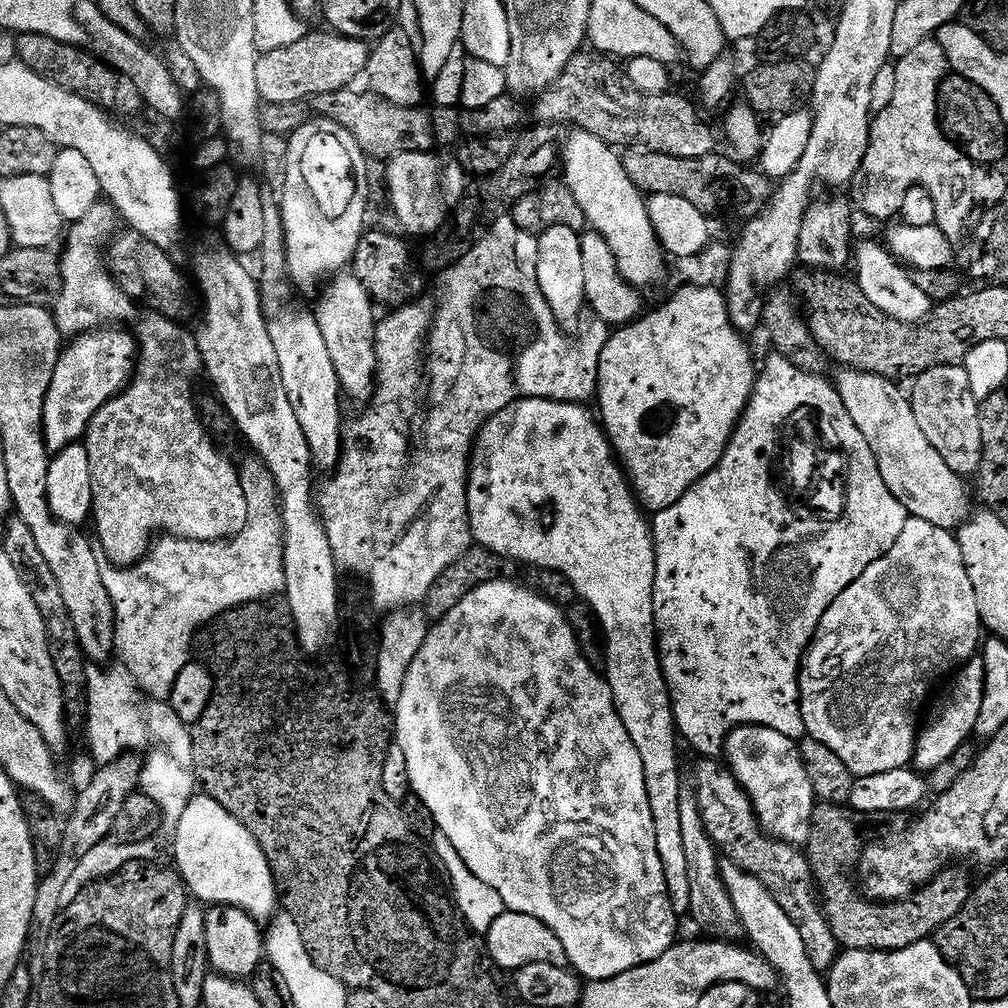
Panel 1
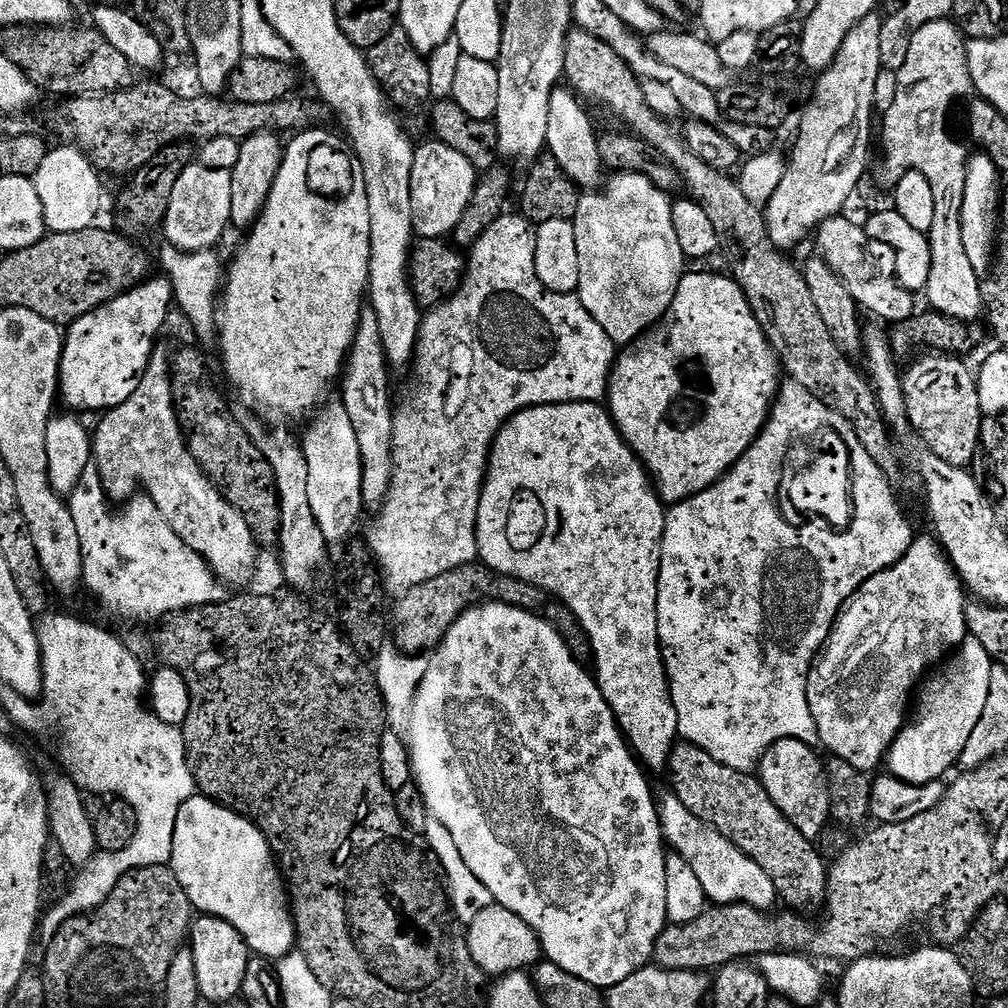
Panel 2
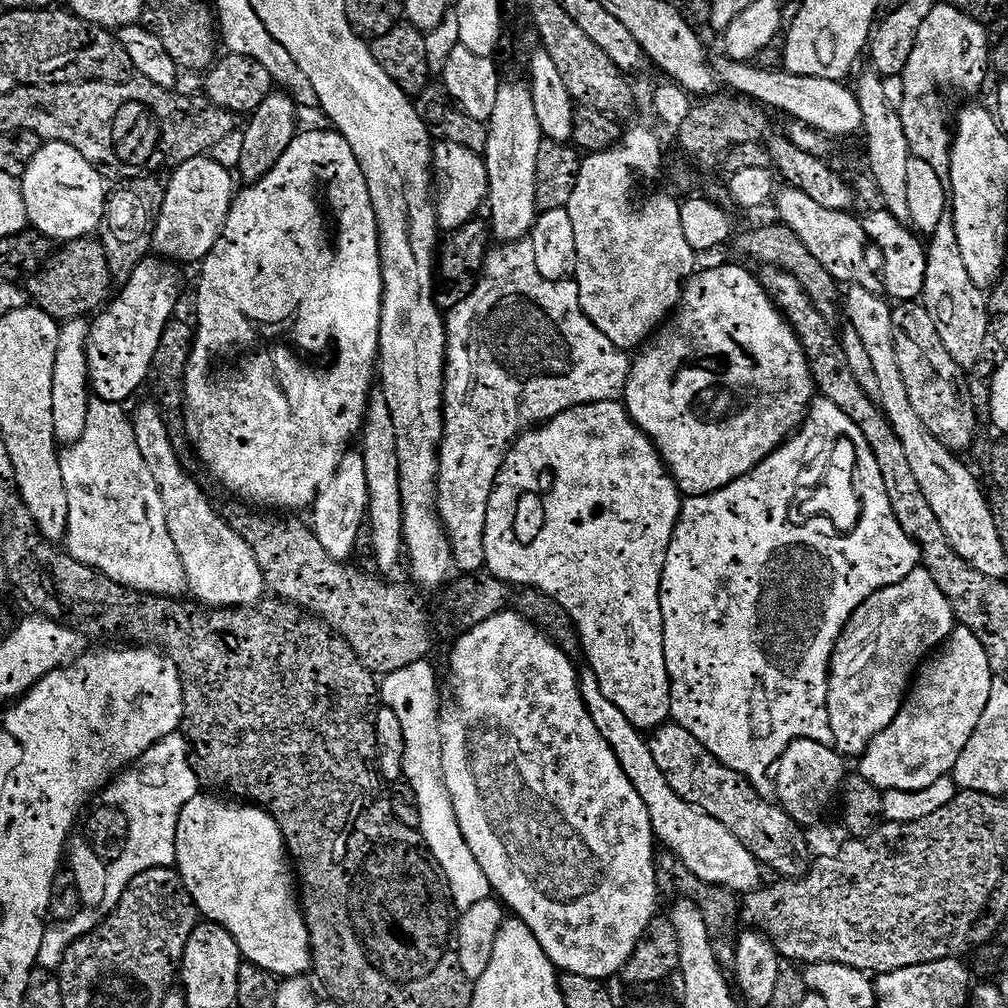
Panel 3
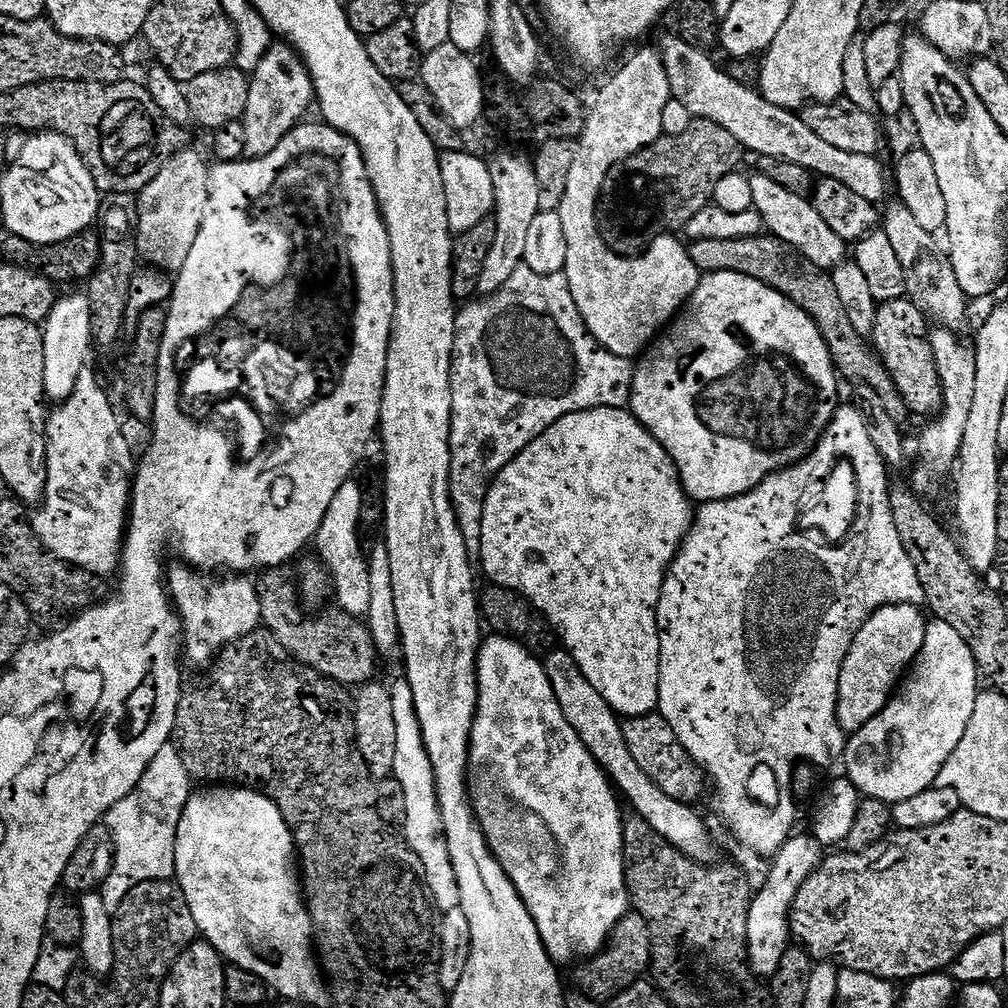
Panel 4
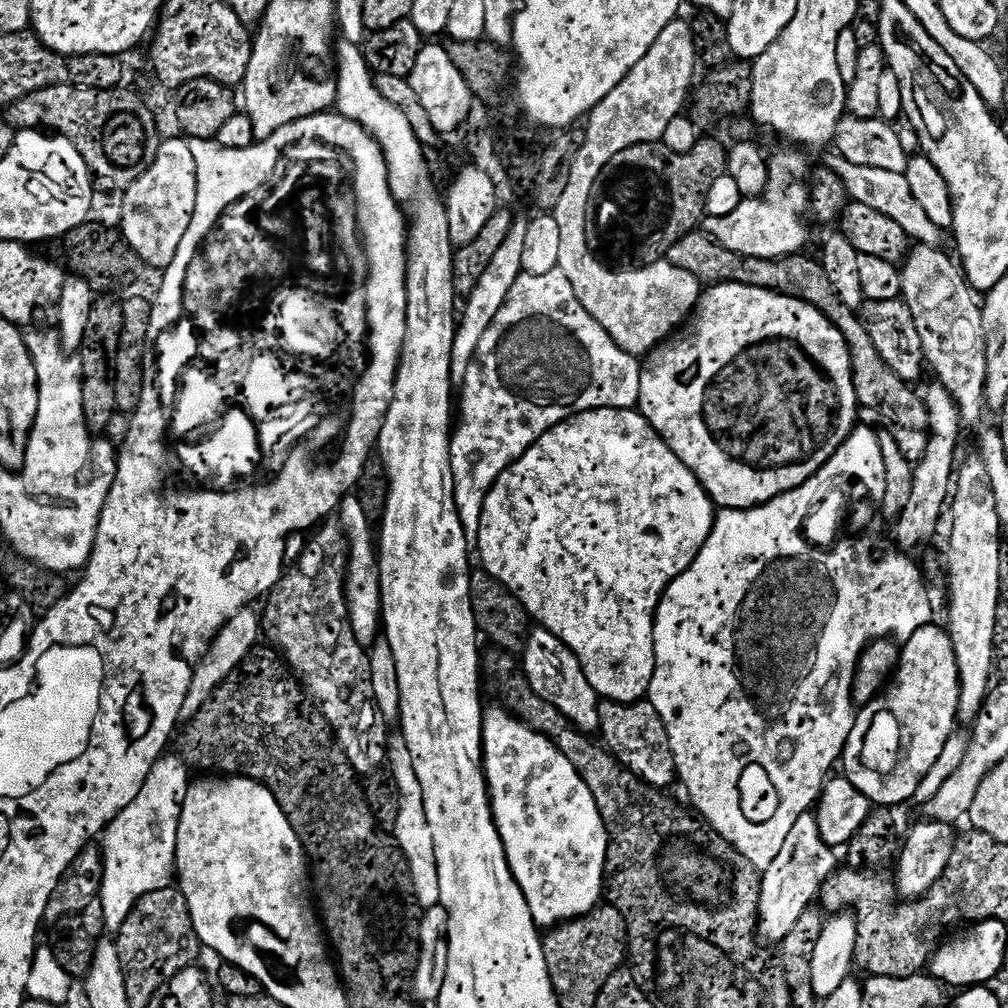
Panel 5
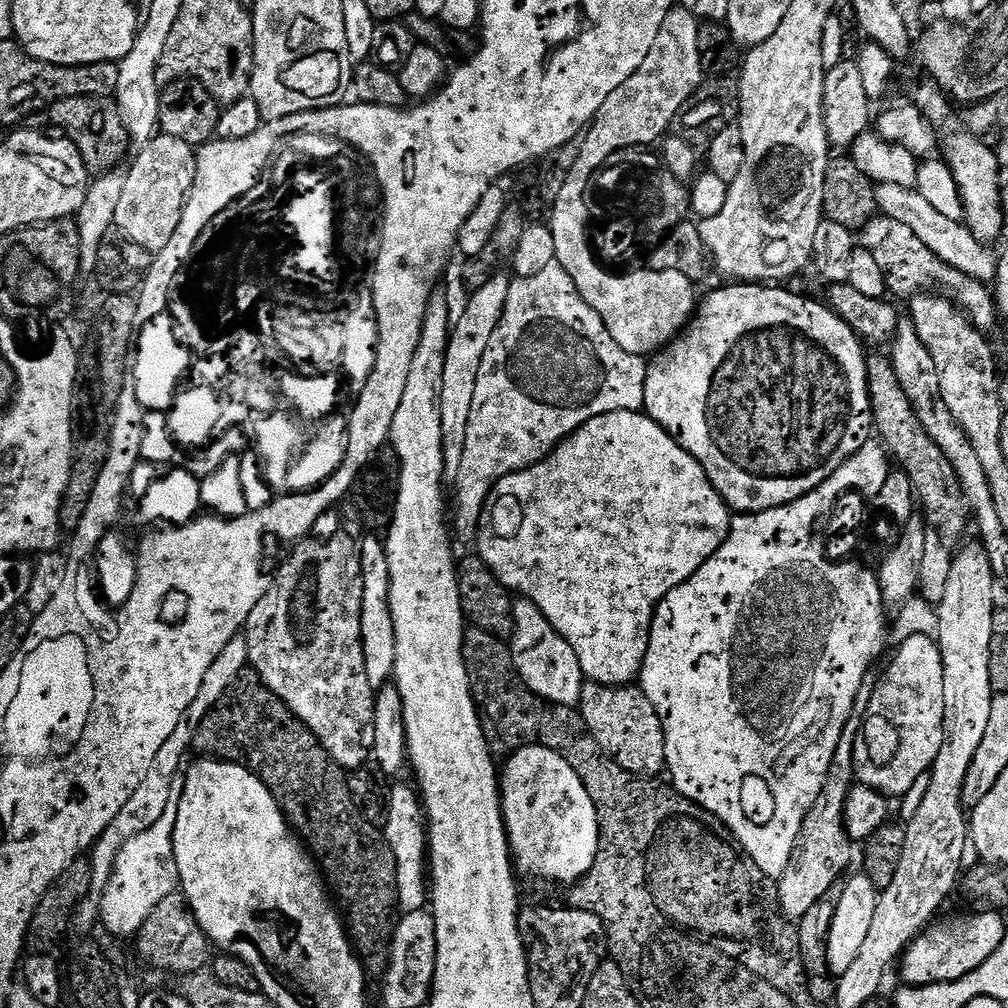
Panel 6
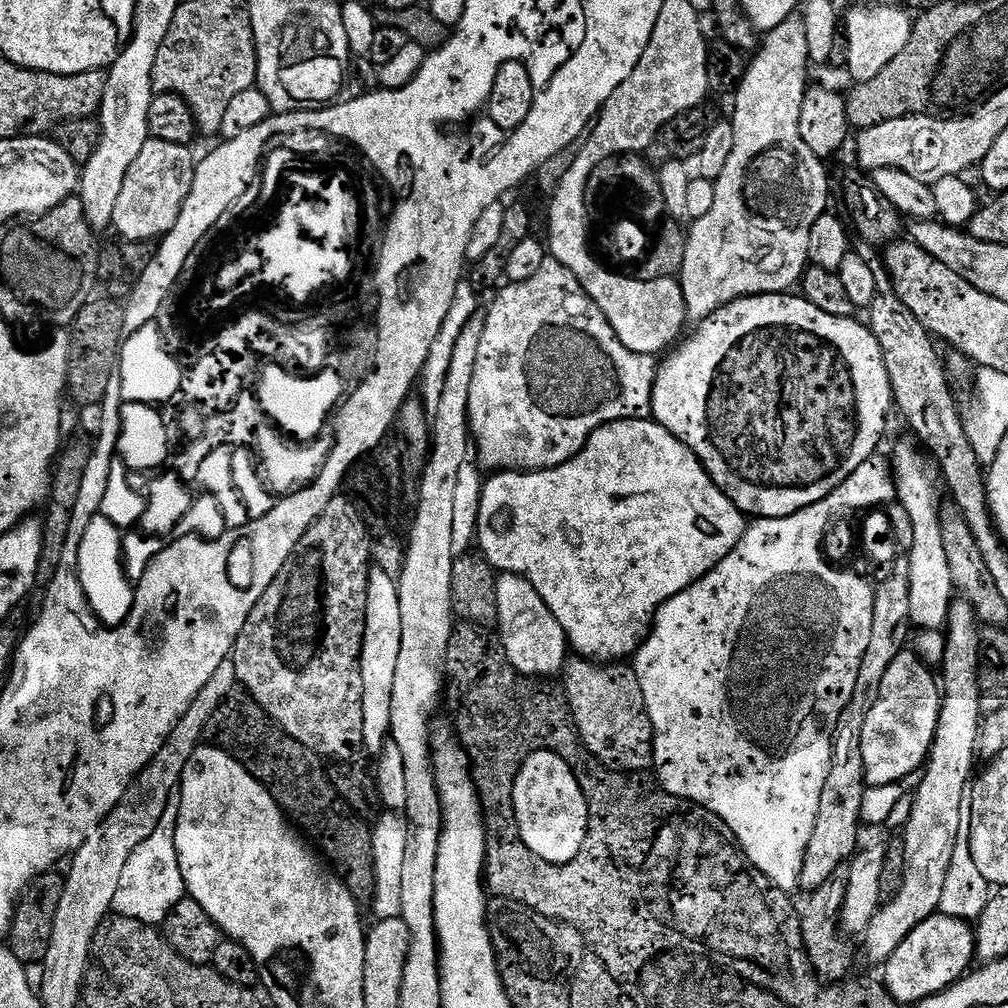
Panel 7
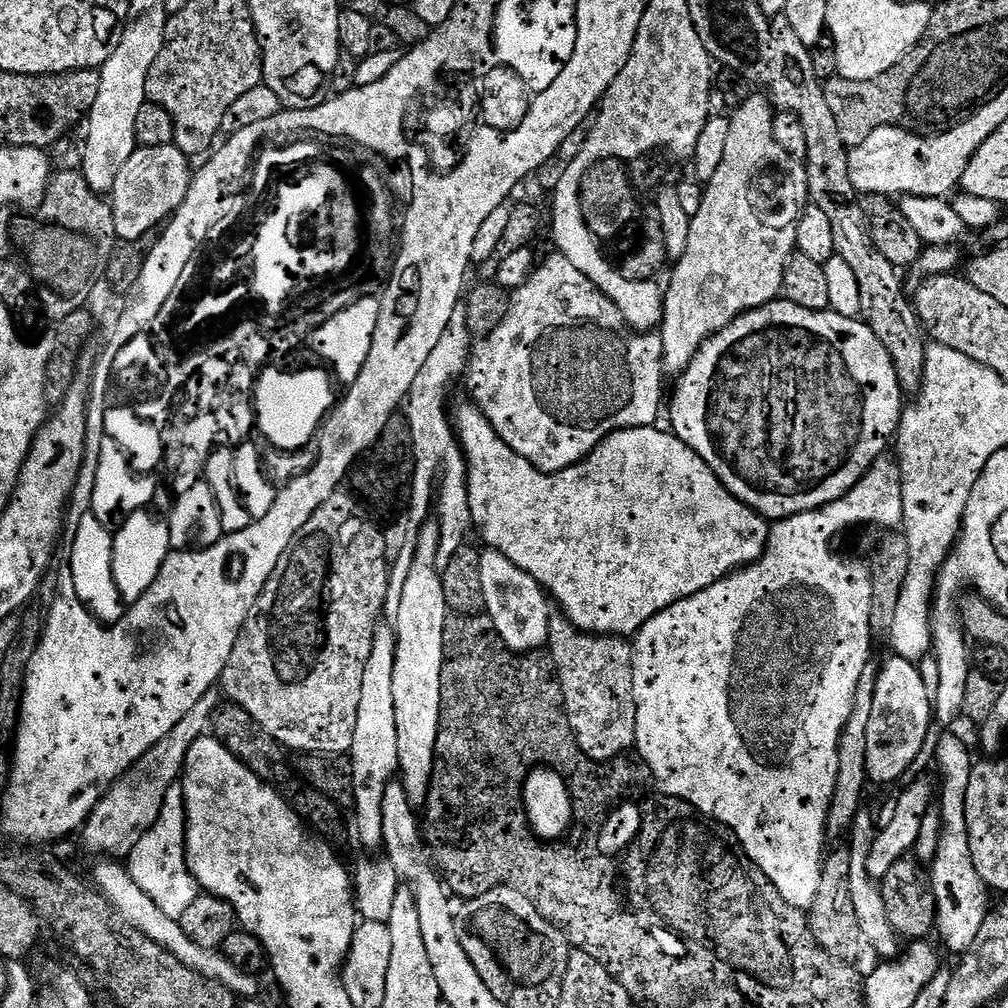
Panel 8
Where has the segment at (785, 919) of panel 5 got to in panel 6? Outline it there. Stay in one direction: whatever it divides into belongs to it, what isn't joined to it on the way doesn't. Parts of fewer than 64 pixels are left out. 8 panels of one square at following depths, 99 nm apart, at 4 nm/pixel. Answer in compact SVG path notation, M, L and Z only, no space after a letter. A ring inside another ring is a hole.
M870 674L862 682L852 707L852 716L842 730L842 738L838 742L838 750L834 750L834 758L830 762L830 770L826 774L826 782L822 782L822 794L814 806L807 812L803 820L800 839L797 848L791 855L790 865L778 878L777 888L780 896L781 909L790 916L801 916L810 910L814 903L825 899L832 886L841 879L840 874L849 866L852 860L853 841L844 827L844 808L856 775L854 750L856 737L860 734L860 727L864 725L864 713L870 706L870 698L874 694L878 680Z

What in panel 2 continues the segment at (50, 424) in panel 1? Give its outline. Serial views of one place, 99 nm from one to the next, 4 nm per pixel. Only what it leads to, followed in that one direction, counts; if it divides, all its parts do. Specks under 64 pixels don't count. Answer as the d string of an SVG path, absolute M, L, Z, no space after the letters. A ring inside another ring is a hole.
M149 277L67 327L58 392L71 411L105 412L116 408L128 401L141 384L156 346L153 339L163 328L175 301L170 280L159 277Z

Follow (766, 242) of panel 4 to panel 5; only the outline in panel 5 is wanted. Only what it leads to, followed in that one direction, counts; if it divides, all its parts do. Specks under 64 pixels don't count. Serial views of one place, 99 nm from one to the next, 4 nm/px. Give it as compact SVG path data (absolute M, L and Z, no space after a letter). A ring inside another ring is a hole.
M697 230L687 232L678 242L674 242L668 251L669 264L694 274L694 278L701 285L714 284L745 284L755 288L765 288L790 298L798 298L810 306L814 306L834 325L841 334L841 338L848 348L849 362L852 364L852 382L856 391L856 402L861 409L872 412L872 416L881 425L881 429L888 431L898 444L898 448L908 461L915 462L926 454L928 445L928 412L924 409L924 401L912 389L913 385L904 380L874 350L874 342L870 342L870 334L866 334L864 321L853 309L847 308L834 294L834 286L830 286L830 278L826 278L826 270L819 259L812 260L805 254L783 256L777 260L770 258L750 258L746 254L738 254L734 250L726 250L718 241L713 240L707 232Z

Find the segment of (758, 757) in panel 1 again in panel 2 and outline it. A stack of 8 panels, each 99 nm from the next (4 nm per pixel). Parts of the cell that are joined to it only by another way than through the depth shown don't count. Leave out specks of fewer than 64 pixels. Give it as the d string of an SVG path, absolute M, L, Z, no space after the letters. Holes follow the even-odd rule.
M799 737L779 740L761 757L758 765L758 779L770 794L774 806L801 834L813 842L819 841L824 827L830 824L832 799L829 794L831 784L827 767L822 766L819 756Z

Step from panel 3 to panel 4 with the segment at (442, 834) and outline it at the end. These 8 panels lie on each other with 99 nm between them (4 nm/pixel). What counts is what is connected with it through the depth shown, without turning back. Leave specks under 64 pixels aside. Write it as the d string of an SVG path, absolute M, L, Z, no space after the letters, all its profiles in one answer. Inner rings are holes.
M400 678L400 681L393 684L390 692L388 692L388 699L393 703L393 712L396 712L396 722L398 722L398 756L396 756L396 770L398 770L398 776L400 780L404 782L404 788L406 788L406 794L408 798L406 800L414 800L412 802L412 810L408 812L408 828L410 828L410 844L414 850L418 850L424 858L424 862L428 860L434 860L434 858L426 858L426 844L432 844L434 850L440 852L442 860L444 860L444 848L442 848L442 842L440 842L440 848L438 848L438 840L434 842L434 828L436 828L436 834L438 834L438 823L440 823L441 814L440 807L437 802L436 796L436 775L433 774L433 764L430 762L428 751L425 750L424 739L422 738L421 724L418 722L417 712L414 710L414 696L413 691L410 690L410 686L407 679Z

